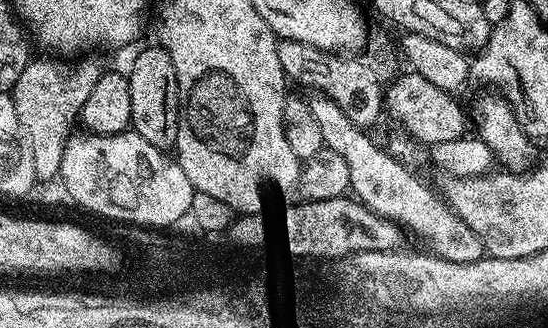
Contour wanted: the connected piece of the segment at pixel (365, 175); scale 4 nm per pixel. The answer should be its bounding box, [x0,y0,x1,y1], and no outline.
[308,95,486,261]

